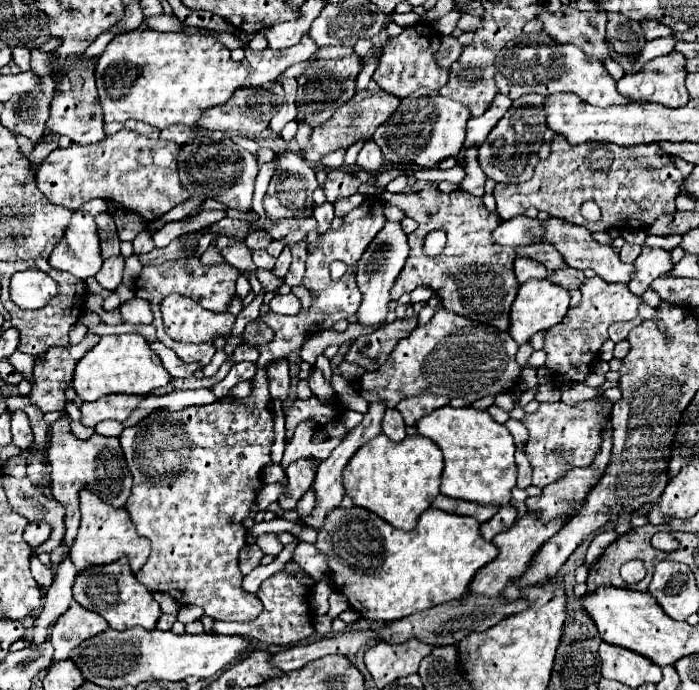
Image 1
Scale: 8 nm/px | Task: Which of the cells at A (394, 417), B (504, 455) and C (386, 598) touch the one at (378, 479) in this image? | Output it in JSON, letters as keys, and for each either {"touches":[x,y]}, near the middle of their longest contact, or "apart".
{"A":{"touches":[393,440]},"B":{"touches":[442,456]},"C":{"touches":[388,522]}}

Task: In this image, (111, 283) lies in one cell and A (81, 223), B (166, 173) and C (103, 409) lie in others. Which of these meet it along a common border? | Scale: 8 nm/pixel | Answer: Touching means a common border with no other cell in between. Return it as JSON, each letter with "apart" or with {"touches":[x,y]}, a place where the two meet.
{"A":{"touches":[100,268]},"B":"apart","C":"apart"}

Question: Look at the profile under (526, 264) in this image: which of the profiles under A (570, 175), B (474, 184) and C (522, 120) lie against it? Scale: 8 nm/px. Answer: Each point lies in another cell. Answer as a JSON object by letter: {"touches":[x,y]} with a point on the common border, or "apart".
{"A":"apart","B":"apart","C":"apart"}

